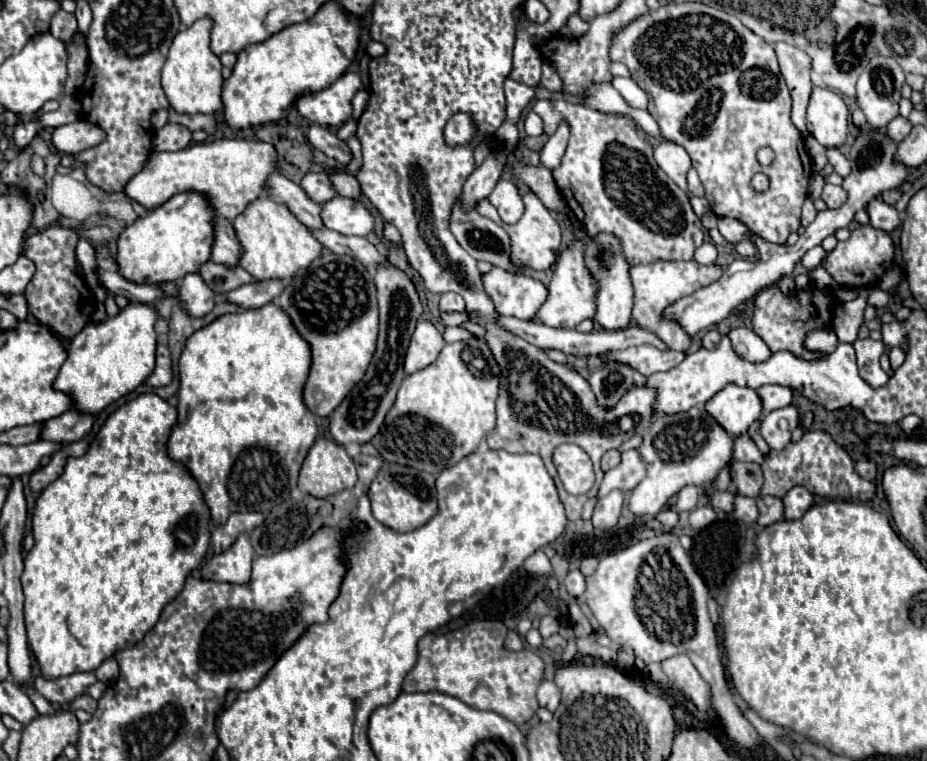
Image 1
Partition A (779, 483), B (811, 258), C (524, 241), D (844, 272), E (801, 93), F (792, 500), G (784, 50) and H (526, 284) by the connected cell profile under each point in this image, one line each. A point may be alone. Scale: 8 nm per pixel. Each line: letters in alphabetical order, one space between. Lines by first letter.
A
B
C
D
E G
F
H

